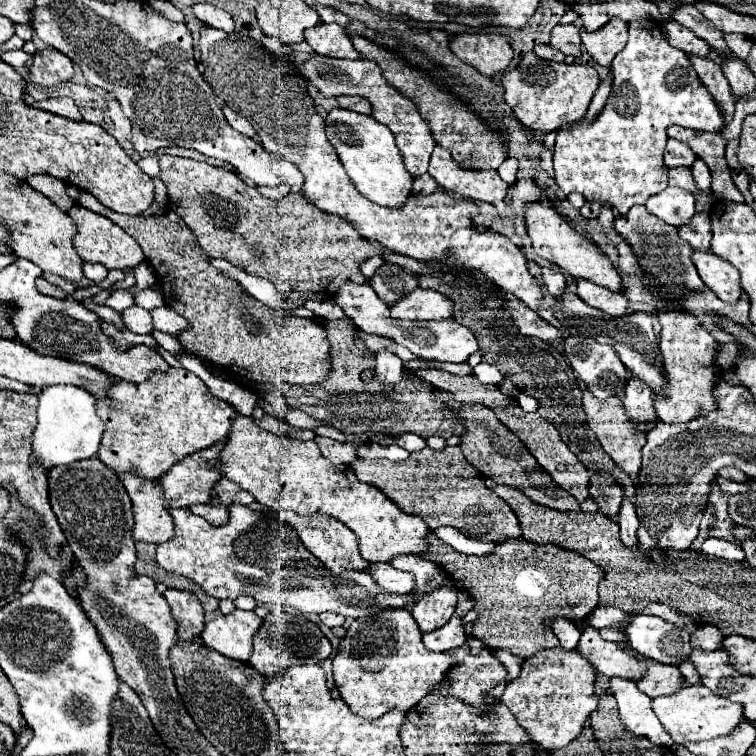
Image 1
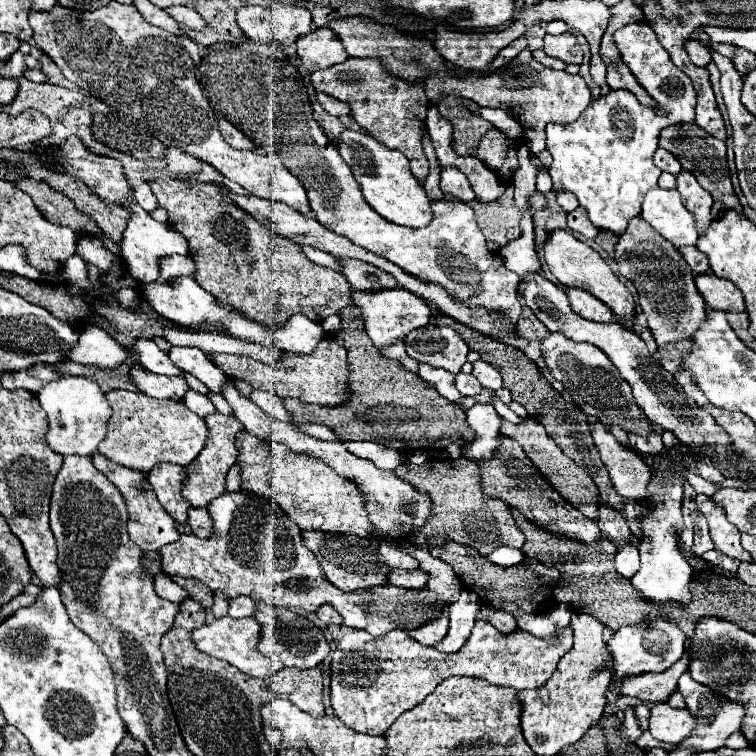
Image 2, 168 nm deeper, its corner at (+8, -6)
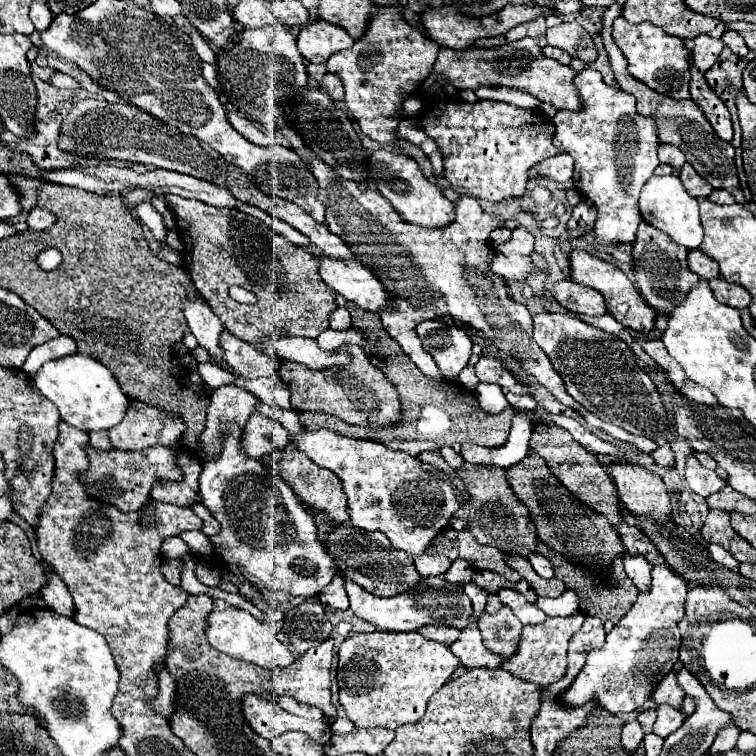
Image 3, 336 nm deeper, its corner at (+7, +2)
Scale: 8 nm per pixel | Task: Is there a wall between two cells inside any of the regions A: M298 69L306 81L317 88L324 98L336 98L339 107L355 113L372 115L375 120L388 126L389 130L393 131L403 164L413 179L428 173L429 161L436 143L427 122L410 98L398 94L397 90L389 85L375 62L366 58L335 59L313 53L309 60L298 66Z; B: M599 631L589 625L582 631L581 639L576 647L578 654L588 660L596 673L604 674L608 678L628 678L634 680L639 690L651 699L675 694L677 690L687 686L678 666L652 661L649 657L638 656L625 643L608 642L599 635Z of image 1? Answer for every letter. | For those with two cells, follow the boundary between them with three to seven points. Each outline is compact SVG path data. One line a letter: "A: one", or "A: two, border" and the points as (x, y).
A: two, border (337, 98), (341, 94), (362, 96), (370, 103), (372, 114)
B: two, border (639, 656), (637, 659), (645, 668), (643, 673), (634, 681)

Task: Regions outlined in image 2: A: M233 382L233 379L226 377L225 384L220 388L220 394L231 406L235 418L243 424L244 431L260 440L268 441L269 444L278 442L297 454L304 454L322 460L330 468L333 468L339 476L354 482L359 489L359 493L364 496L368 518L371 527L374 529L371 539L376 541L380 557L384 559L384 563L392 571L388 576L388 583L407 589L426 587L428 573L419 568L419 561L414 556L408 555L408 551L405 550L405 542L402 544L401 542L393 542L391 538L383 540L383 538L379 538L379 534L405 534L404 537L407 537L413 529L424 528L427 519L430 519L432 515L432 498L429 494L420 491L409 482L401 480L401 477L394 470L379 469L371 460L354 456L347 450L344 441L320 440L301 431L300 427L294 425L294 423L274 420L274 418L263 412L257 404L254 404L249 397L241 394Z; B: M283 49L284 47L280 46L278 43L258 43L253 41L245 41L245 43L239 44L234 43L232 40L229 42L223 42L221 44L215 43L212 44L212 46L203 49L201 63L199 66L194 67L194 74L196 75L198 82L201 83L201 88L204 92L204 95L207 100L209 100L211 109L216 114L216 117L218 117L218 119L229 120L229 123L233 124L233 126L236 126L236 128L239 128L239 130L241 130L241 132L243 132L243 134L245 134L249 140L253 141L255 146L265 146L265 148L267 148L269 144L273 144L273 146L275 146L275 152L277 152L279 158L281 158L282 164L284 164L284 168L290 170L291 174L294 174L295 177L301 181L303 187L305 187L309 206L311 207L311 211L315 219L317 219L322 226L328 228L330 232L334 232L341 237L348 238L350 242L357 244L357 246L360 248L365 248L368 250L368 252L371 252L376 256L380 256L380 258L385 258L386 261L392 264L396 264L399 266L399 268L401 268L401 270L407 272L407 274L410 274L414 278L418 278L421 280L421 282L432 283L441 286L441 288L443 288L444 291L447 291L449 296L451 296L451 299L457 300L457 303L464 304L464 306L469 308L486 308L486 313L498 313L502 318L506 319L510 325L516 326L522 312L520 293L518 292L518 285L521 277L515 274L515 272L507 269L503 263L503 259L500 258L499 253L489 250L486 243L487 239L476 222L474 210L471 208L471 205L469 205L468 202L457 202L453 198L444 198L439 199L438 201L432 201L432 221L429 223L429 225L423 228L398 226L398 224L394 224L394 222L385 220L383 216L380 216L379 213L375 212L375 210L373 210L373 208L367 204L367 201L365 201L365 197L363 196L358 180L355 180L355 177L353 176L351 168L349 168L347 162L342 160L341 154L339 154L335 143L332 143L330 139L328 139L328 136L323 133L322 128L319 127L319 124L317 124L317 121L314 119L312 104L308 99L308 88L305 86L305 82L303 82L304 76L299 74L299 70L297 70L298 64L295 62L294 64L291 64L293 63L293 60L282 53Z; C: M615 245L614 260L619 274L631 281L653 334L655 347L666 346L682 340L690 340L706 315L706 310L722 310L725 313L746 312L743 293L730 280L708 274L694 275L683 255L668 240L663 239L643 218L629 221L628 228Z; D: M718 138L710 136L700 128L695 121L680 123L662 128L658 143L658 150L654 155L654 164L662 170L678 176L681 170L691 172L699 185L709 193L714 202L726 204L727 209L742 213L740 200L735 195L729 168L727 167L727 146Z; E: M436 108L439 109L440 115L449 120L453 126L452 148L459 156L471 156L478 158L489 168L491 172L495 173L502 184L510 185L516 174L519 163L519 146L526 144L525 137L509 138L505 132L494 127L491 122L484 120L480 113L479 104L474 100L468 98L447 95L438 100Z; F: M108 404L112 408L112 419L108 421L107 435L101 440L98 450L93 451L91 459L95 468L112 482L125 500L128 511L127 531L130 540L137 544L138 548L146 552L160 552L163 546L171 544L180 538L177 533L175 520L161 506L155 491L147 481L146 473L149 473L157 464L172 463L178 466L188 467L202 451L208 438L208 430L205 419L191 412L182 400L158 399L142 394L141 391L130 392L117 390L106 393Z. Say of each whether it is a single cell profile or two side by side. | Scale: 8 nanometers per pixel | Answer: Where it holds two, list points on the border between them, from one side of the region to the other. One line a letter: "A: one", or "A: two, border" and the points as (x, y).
A: two, border (418, 567), (399, 567), (391, 570)
B: one
C: two, border (696, 275), (694, 277), (695, 287), (708, 308)
D: two, border (658, 147), (667, 149), (684, 168)
E: two, border (493, 127), (478, 142), (472, 154)
F: two, border (97, 450), (115, 463), (145, 473)

